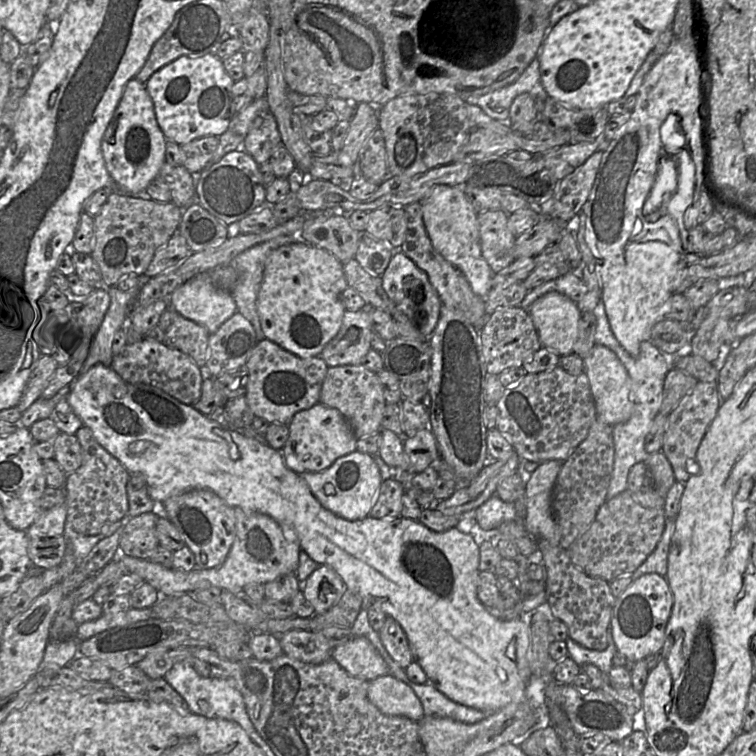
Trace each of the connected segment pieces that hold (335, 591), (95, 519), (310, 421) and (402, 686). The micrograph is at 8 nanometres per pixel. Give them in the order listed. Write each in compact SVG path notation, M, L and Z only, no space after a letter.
M318 565L299 585L299 591L302 591L315 614L329 610L339 601L345 589L342 579L331 568L322 565Z
M84 424L76 431L81 449L82 449L82 464L80 467L67 474L65 483L66 493L66 509L67 518L66 523L70 523L72 528L79 534L92 536L101 532L103 527L121 521L128 515L128 497L127 497L127 483L129 481L129 472L120 463L118 459L106 451L94 438L91 430Z
M321 403L297 412L288 428L289 435L281 455L285 466L298 475L305 472L321 472L339 457L356 451L357 438L346 419L338 410Z
M385 675L368 682L368 700L383 714L419 722L424 711L420 700L406 683Z

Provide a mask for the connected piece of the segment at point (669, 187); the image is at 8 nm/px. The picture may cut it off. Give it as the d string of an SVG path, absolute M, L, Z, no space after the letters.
M662 156L649 197L643 207L643 218L656 212L662 203L676 190L678 184L678 170L673 158Z

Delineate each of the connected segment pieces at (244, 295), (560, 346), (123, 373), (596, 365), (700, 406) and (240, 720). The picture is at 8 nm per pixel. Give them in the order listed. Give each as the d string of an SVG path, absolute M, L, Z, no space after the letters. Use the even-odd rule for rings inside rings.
M296 230L290 235L278 236L256 244L239 253L230 262L239 273L239 279L231 294L235 300L237 311L254 326L257 342L265 338L257 310L257 296L267 258L273 250L281 246L293 243L308 243L304 239L302 231Z
M557 291L548 292L532 303L528 313L543 347L554 351L559 357L573 354L582 317L581 311L573 300Z
M149 335L143 338L129 337L128 342L112 355L110 366L124 380L157 387L188 405L194 405L200 398L204 379L211 377L206 373L206 367L198 366L190 355L166 340L158 340Z
M595 344L586 358L583 359L586 374L593 396L596 415L611 427L626 422L632 414L633 404L630 400L631 381L627 370L618 356L609 348Z
M698 381L669 413L661 451L673 468L675 481L686 483L693 473L698 447L723 401L718 392L717 382Z
M184 662L175 664L163 678L183 697L193 713L210 719L233 721L240 725L257 745L258 743L266 743L252 723L246 711L243 697L232 679L202 677Z

